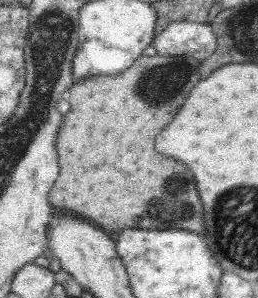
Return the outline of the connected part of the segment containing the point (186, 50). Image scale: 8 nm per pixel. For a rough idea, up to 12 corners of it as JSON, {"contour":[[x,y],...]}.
{"contour":[[176,21],[156,33],[158,55],[202,61],[218,43],[210,24]]}

